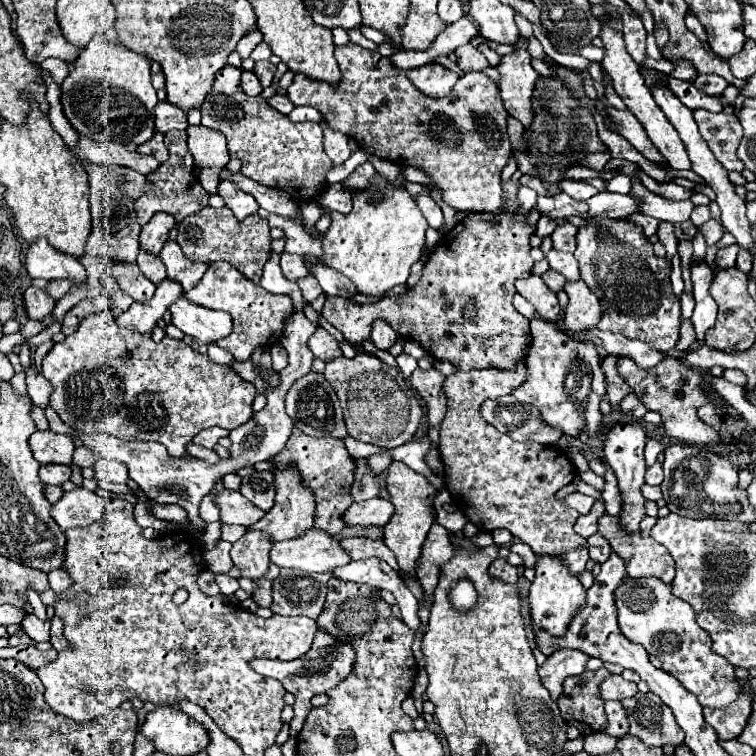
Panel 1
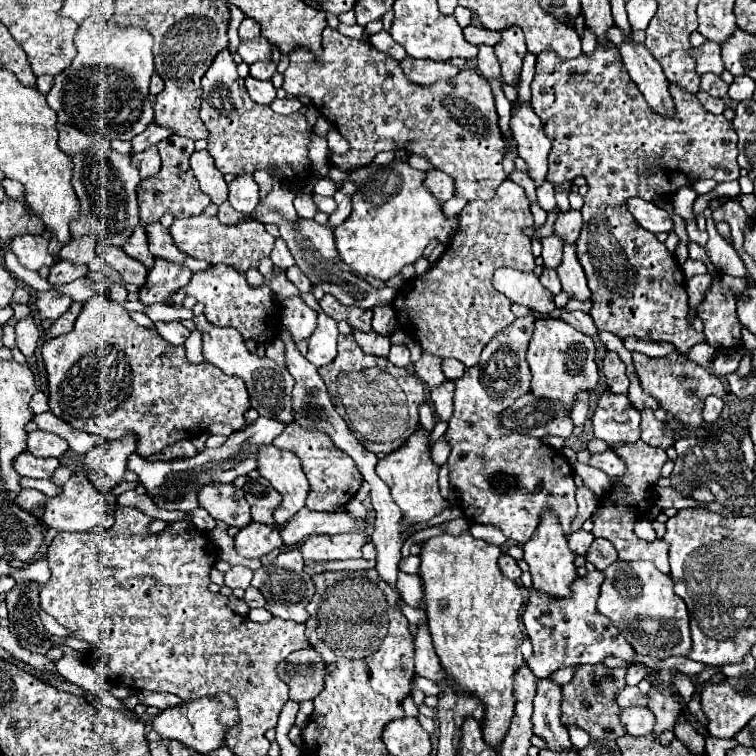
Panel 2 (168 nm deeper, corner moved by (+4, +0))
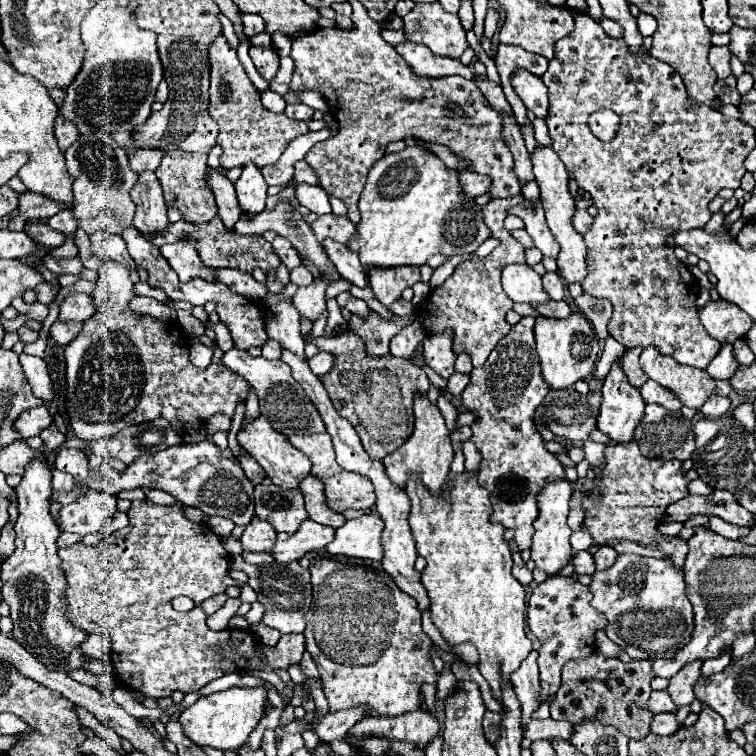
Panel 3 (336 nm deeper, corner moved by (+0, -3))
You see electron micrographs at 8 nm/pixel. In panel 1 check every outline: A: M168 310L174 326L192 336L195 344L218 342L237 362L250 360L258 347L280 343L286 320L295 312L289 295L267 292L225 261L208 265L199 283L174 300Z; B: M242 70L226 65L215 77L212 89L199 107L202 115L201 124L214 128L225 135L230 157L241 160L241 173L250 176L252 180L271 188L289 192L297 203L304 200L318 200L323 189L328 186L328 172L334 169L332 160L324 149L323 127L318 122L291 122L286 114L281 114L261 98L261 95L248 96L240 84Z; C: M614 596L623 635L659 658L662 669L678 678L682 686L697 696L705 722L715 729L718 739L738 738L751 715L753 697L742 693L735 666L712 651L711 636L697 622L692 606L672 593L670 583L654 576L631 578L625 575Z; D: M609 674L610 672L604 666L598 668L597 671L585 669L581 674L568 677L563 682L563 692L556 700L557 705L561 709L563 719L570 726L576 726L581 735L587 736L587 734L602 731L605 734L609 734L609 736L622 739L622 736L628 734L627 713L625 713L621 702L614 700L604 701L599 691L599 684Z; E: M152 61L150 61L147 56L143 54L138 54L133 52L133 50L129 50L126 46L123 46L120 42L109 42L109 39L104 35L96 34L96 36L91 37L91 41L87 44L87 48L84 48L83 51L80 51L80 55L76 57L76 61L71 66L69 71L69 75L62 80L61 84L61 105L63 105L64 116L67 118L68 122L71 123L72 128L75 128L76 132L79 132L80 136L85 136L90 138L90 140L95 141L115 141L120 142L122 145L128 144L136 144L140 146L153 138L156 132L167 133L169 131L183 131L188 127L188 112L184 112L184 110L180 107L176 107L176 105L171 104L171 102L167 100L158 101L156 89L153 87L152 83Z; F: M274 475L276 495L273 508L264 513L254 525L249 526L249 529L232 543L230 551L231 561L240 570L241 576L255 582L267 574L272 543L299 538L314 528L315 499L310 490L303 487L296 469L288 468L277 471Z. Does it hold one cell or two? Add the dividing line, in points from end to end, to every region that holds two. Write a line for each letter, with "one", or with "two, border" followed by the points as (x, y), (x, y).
A: two, border (185, 294), (188, 299), (200, 306), (225, 311), (230, 316), (231, 331), (218, 342)
B: one
C: two, border (741, 692), (725, 706), (702, 707)
D: two, border (604, 701), (603, 708), (606, 724), (602, 731)
E: two, border (157, 100), (153, 109), (154, 129), (156, 131)
F: two, border (247, 529), (261, 531), (272, 542)

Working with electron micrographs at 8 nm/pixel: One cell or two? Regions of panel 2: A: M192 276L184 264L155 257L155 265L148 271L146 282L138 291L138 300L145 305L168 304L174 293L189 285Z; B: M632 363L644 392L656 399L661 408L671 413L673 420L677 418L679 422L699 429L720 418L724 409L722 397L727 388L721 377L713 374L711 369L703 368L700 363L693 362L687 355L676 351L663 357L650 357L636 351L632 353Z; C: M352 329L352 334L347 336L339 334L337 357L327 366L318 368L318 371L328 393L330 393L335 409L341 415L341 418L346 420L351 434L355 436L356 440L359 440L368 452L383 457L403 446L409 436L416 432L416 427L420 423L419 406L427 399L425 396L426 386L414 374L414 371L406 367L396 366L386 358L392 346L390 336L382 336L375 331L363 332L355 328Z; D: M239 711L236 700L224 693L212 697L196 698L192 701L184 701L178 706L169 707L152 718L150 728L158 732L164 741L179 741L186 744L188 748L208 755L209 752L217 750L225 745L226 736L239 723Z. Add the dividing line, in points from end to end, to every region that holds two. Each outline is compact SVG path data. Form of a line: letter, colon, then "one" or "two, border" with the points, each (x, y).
A: one
B: two, border (721, 397), (709, 395), (703, 401), (701, 417), (705, 423)
C: two, border (352, 334), (354, 341), (366, 353), (385, 357)
D: one

